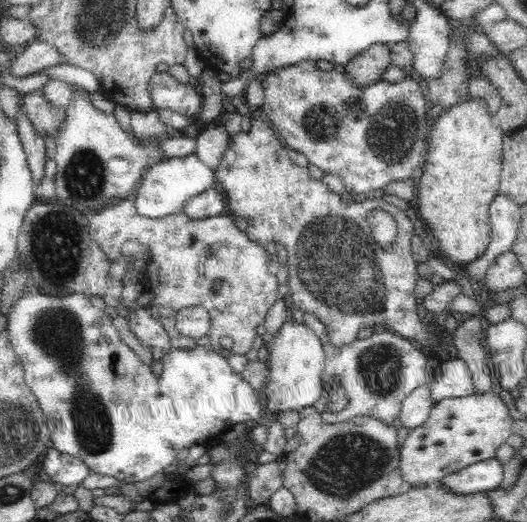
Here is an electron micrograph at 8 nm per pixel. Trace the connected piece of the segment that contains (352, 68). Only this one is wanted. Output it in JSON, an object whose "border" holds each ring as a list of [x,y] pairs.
{"border":[[[375,43],[353,59],[349,59],[345,72],[352,77],[355,85],[369,87],[371,83],[381,79],[381,75],[391,64],[391,50],[388,44]]]}

